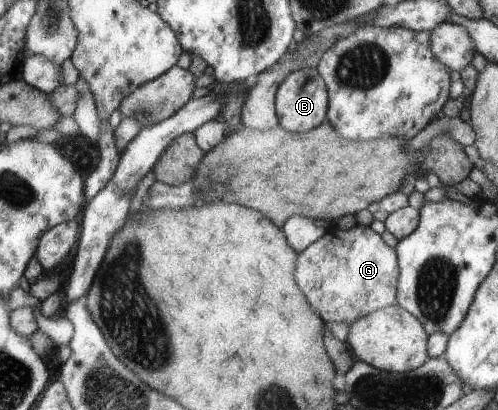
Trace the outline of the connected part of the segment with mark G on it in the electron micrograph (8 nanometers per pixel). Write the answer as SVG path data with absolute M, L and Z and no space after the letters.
M356 224L348 230L331 227L326 234L298 253L296 280L326 326L337 322L351 325L376 310L396 305L401 274L396 249L384 244L380 234Z

